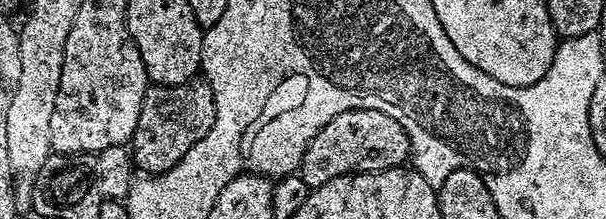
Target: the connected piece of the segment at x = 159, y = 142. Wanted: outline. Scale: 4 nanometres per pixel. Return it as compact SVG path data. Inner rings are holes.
M196 78L187 84L149 87L138 118L138 126L130 141L131 147L173 148L177 157L184 156L190 146L194 146L197 140L212 129L215 117L212 87L203 79Z

